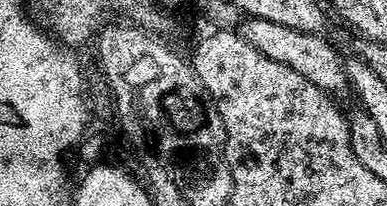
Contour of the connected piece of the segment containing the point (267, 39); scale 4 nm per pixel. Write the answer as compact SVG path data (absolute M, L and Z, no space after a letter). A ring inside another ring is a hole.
M248 17L247 23L241 29L241 37L245 39L257 52L269 56L269 60L277 60L277 64L285 64L305 76L316 88L335 96L338 90L347 90L347 71L344 59L339 59L334 48L326 42L327 38L317 34L293 31L291 28L282 27L281 24L271 23L269 20Z

